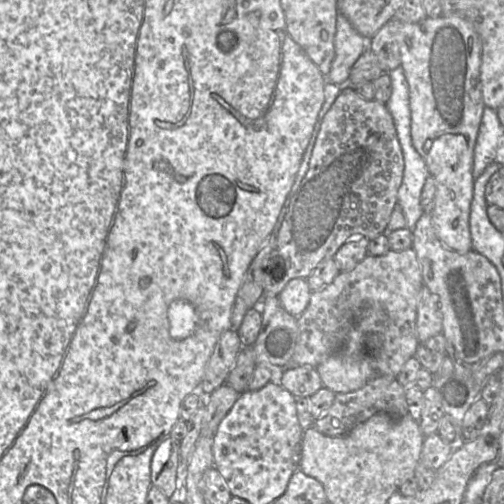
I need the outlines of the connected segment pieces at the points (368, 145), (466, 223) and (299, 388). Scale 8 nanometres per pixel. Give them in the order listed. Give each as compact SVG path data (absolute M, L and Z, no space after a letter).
M346 84L342 86L342 90L336 97L331 108L328 110L321 124L312 155L309 162L308 171L303 178L298 191L293 196L284 221L278 231L275 240L275 248L269 255L269 257L264 261L263 269L263 298L278 296L281 291L285 288L287 283L294 278L304 278L307 279L312 271L323 261L333 258L339 248L348 240L363 236L369 240L373 240L380 234L388 233L387 225L389 223L393 209L397 203L398 190L402 183L404 172L404 159L402 149L397 137L396 128L394 125L393 118L388 111L385 104L372 99L366 100L361 97L353 86Z
M453 12L449 16L426 17L417 23L400 22L399 52L409 87L412 143L436 183L432 223L438 238L446 247L465 254L473 250L470 212L475 181L474 148L485 108L481 89L481 39L470 21Z
M310 365L283 369L278 373L277 381L295 398L311 397L323 387L317 369Z

